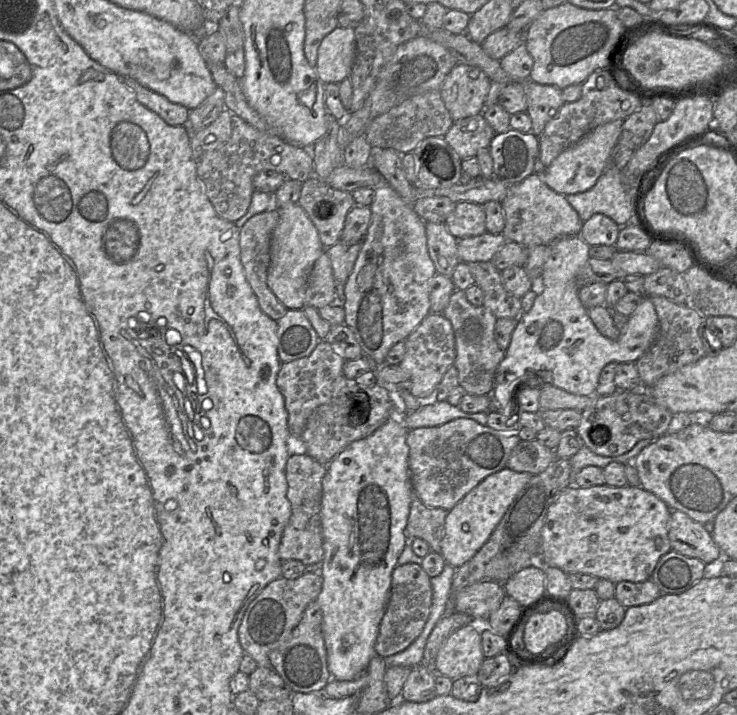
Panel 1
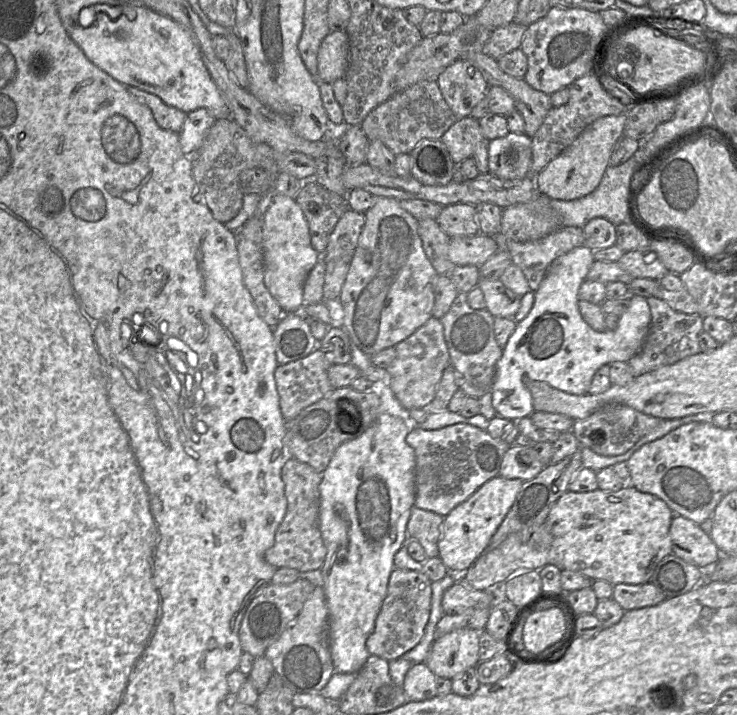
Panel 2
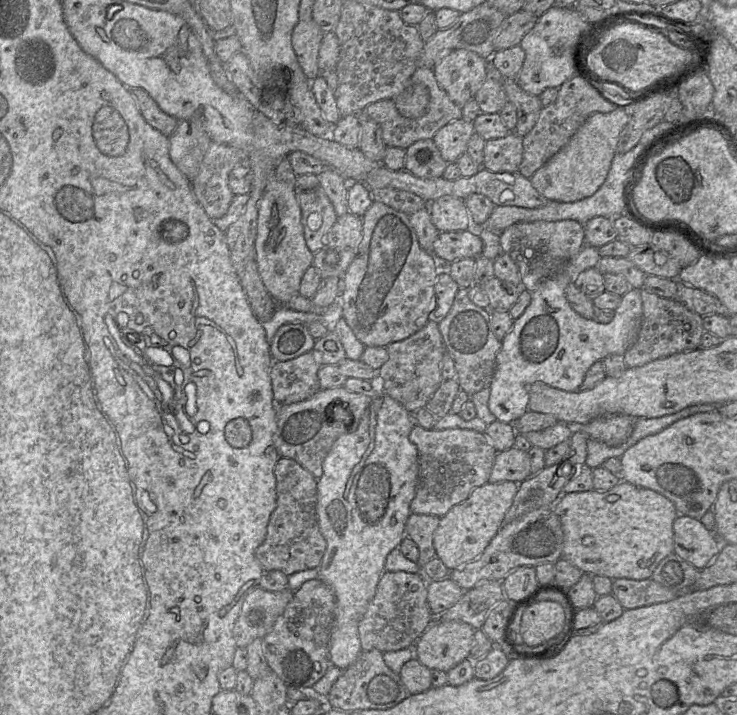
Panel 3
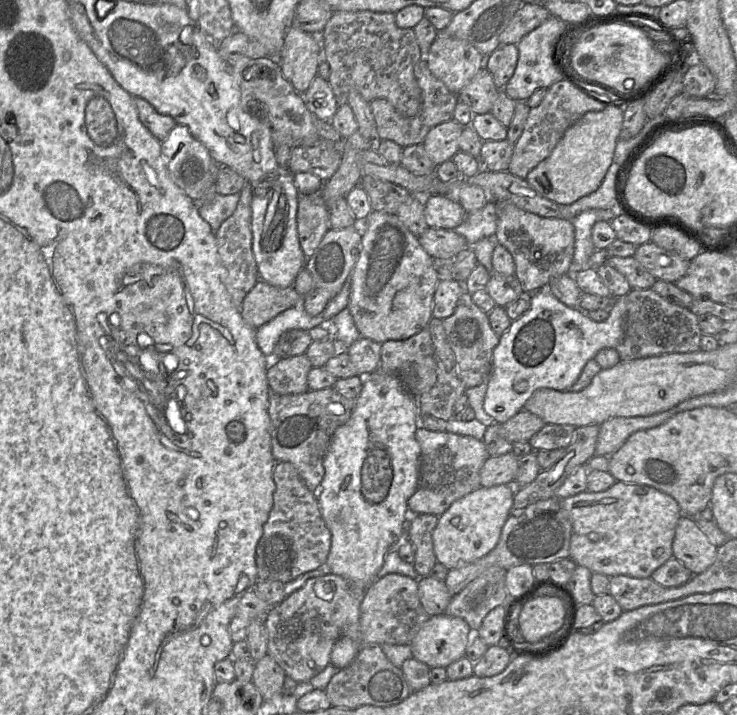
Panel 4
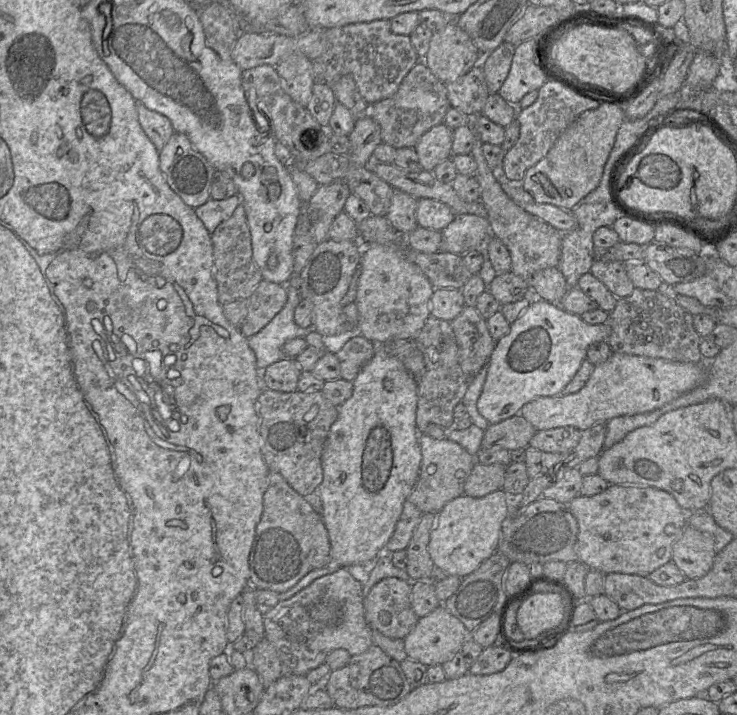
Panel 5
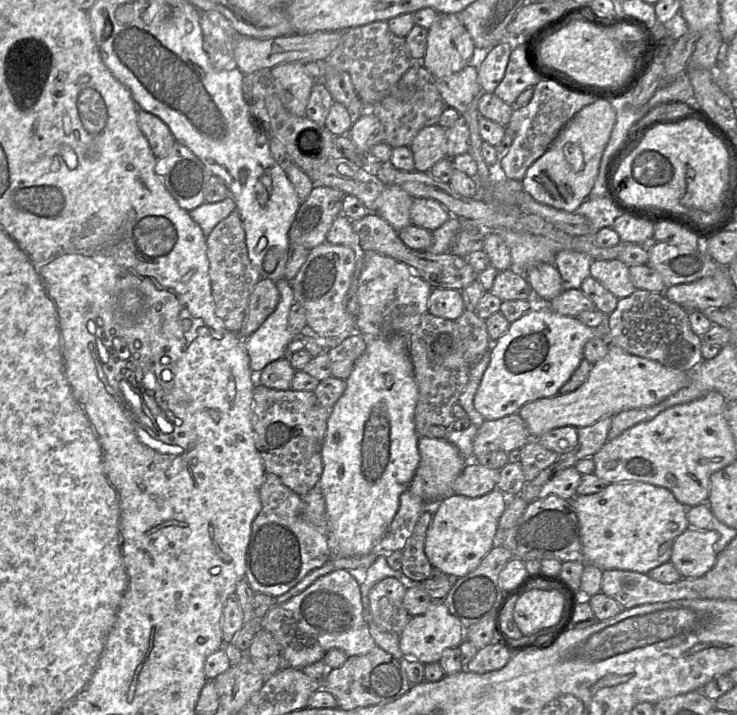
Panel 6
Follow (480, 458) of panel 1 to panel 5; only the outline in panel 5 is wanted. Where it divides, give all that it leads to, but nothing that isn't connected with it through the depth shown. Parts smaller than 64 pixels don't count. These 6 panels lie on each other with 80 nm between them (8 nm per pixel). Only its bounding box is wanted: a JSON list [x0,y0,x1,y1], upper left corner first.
[407,433,477,513]

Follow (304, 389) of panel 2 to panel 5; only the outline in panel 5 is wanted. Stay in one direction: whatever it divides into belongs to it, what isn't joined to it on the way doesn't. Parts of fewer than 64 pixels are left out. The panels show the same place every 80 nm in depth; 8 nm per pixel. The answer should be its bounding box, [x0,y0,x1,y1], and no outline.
[260,358,302,392]

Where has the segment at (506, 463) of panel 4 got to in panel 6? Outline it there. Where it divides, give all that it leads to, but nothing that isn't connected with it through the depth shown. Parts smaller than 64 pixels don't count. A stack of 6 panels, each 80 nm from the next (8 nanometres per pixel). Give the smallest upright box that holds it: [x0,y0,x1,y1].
[454,463,499,498]

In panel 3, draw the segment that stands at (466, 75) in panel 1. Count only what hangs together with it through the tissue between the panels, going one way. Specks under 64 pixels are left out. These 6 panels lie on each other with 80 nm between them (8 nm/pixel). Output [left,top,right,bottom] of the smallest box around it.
[432,49,487,108]

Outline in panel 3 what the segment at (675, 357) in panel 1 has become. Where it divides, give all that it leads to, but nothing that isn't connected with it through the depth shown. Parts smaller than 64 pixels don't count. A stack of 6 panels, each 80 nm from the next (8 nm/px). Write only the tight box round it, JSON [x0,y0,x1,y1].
[623,289,704,368]

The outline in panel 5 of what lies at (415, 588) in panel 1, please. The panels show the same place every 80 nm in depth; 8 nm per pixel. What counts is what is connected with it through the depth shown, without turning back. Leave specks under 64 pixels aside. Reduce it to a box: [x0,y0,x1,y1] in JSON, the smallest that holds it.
[363,577,419,639]

